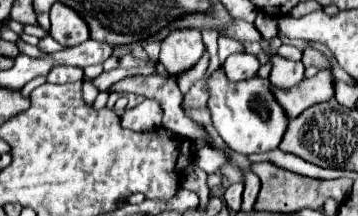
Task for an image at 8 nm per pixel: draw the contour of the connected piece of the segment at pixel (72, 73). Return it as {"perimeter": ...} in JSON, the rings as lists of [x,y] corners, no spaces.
{"perimeter":[[[54,67],[46,79],[48,83],[74,83],[84,79],[84,73],[78,67]]]}

